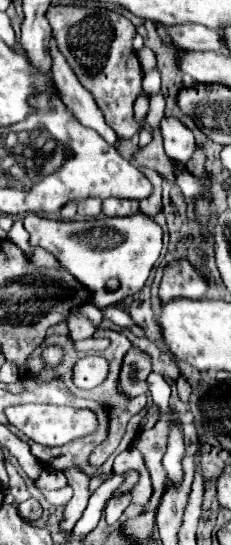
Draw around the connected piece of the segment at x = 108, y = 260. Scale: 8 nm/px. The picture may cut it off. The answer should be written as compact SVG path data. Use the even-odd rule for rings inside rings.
M136 212L136 216L122 218L92 218L84 222L48 220L38 214L24 218L24 228L30 234L30 244L40 246L56 256L56 260L80 280L86 288L92 288L92 304L104 308L126 296L142 290L148 274L162 252L162 228L154 218ZM110 278L118 280L118 290L106 290Z

